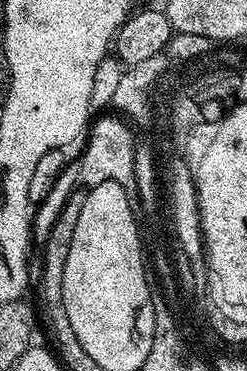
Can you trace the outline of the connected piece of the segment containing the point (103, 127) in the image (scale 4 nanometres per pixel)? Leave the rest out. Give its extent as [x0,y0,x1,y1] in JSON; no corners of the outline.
[31,114,133,246]

